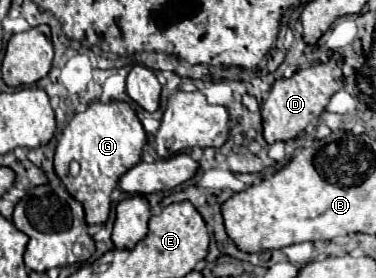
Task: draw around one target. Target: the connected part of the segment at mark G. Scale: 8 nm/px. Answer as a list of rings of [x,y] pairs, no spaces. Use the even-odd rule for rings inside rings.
[[[100,100],[92,102],[84,112],[76,114],[64,128],[54,156],[54,168],[68,192],[82,202],[86,210],[88,224],[104,224],[110,214],[110,194],[116,188],[120,176],[140,162],[142,148],[146,144],[146,132],[136,116],[136,112],[124,102],[104,104]],[[76,160],[82,170],[78,176],[70,176],[68,164]]]

